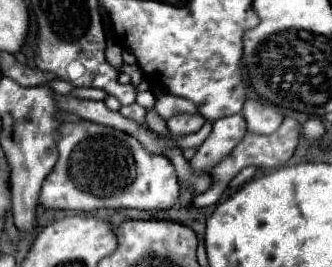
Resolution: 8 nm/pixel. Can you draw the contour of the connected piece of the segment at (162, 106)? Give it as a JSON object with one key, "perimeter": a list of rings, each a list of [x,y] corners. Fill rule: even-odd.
{"perimeter":[[[164,93],[164,95],[160,95],[160,97],[156,99],[154,111],[156,111],[162,119],[170,119],[170,115],[178,115],[178,113],[182,113],[182,111],[186,111],[186,113],[198,113],[198,109],[194,107],[194,103],[190,103],[188,99],[170,95],[170,93]]]}

